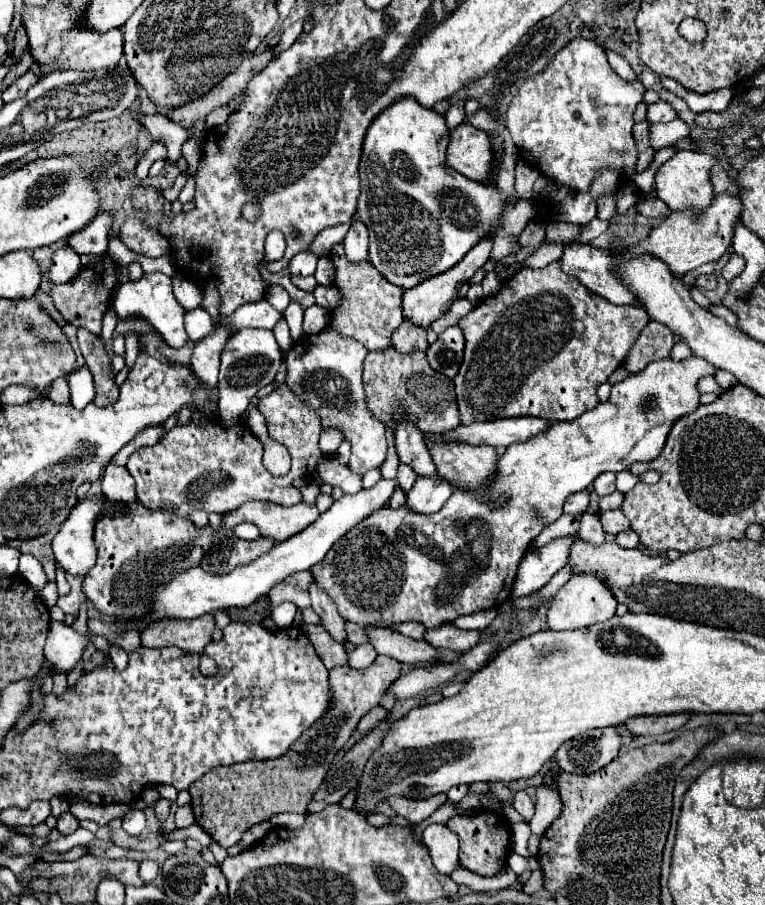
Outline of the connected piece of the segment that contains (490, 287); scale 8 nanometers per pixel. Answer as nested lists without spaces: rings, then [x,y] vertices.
[[[494,272],[486,274],[486,278],[482,280],[482,288],[484,288],[484,296],[492,296],[492,294],[496,294],[498,288],[500,288],[500,280],[498,280],[498,276],[496,276]]]

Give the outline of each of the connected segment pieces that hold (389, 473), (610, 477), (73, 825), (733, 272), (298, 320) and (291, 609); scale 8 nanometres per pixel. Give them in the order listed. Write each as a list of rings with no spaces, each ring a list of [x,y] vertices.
[[[387,428],[386,436],[388,440],[388,451],[386,460],[381,466],[381,475],[385,479],[395,479],[397,477],[397,470],[400,461],[394,445],[393,431]]]
[[[600,474],[600,478],[596,478],[596,482],[592,482],[592,486],[598,496],[612,494],[616,490],[616,474]]]
[[[64,812],[58,816],[58,824],[56,824],[56,830],[60,834],[72,834],[76,828],[78,828],[78,818],[74,818],[70,812]]]
[[[730,254],[730,260],[728,260],[728,264],[722,268],[722,276],[730,282],[730,280],[734,280],[736,276],[740,276],[742,274],[742,270],[744,270],[744,258],[740,258],[738,254]]]
[[[290,300],[288,310],[284,310],[284,318],[286,318],[288,326],[290,326],[292,340],[298,340],[298,338],[304,336],[304,332],[302,332],[302,314],[304,314],[304,308],[300,306],[300,302]]]
[[[282,602],[278,608],[272,610],[272,620],[278,628],[288,628],[294,622],[296,614],[296,604],[294,602]]]

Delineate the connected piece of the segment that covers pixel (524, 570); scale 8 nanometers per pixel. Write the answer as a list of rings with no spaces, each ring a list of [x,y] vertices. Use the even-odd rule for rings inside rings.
[[[564,536],[538,548],[536,552],[526,552],[526,556],[518,566],[516,582],[512,586],[512,596],[520,598],[540,590],[558,570],[566,566],[570,544],[572,536]]]

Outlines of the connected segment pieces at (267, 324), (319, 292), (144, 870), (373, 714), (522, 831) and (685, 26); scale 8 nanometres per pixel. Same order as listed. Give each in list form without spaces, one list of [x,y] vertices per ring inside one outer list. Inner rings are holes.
[[[260,300],[240,306],[232,316],[224,318],[222,322],[232,326],[234,330],[242,330],[242,328],[274,328],[276,322],[280,320],[282,312],[274,310],[266,300]]]
[[[334,284],[328,286],[319,285],[313,291],[313,294],[316,299],[316,304],[326,308],[328,311],[336,308],[341,303],[343,297]]]
[[[144,860],[140,864],[140,878],[144,882],[152,882],[156,878],[156,874],[158,874],[158,864],[154,860]]]
[[[376,706],[376,708],[372,708],[362,720],[360,720],[360,724],[358,724],[358,730],[360,732],[366,732],[366,730],[370,730],[370,728],[374,728],[384,716],[386,716],[388,712],[384,710],[384,706]]]
[[[525,822],[513,824],[511,826],[511,833],[511,839],[514,845],[514,852],[526,858],[531,858],[532,855],[528,850],[528,839],[531,835],[529,824]]]
[[[686,18],[682,24],[680,24],[680,34],[688,40],[688,42],[702,42],[704,40],[704,26],[700,20],[694,20],[694,18]]]

